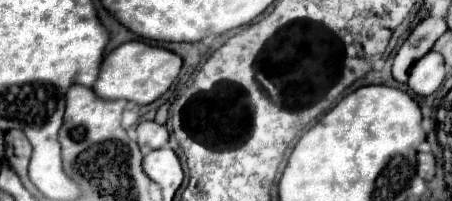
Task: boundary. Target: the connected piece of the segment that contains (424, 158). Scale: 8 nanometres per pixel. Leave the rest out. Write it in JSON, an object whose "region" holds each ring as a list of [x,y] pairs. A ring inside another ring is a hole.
{"region":[[[430,152],[418,154],[418,176],[424,180],[432,180],[434,176],[434,156]]]}

